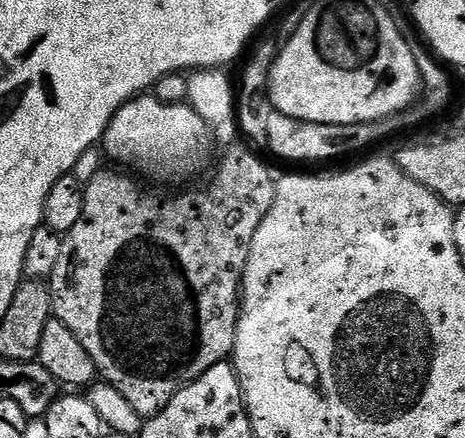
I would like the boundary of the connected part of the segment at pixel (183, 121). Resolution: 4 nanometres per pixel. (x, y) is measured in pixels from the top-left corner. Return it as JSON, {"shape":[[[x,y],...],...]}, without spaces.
{"shape":[[[153,95],[136,96],[111,118],[101,147],[111,159],[148,175],[171,183],[174,179],[187,179],[199,171],[199,163],[207,159],[211,147],[211,129],[188,104],[165,105]]]}

